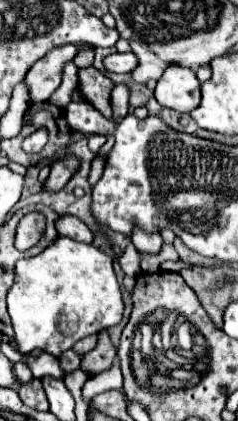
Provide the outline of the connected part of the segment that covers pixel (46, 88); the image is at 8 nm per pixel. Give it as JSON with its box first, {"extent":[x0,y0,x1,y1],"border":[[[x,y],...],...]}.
{"extent":[25,44,91,102],"border":[[[65,44],[51,50],[43,60],[35,62],[35,66],[25,76],[25,84],[29,86],[29,94],[33,102],[45,102],[59,88],[63,66],[71,62],[83,48],[91,48],[91,46]]]}

